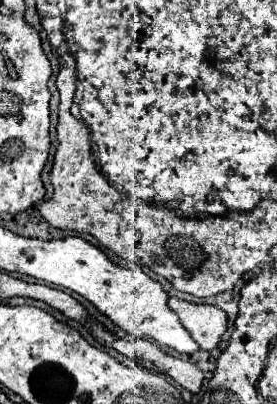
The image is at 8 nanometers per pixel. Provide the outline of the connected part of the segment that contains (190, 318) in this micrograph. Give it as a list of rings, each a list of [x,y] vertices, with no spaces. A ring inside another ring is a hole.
[[[171,297],[169,309],[177,313],[181,325],[191,333],[193,341],[205,351],[217,347],[221,335],[227,331],[227,315],[219,307],[197,305],[197,303]]]

